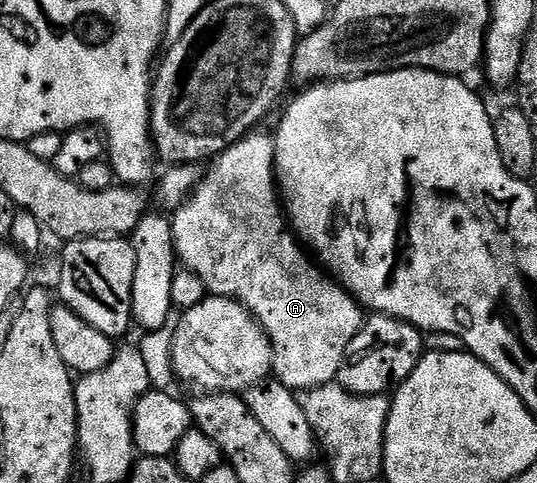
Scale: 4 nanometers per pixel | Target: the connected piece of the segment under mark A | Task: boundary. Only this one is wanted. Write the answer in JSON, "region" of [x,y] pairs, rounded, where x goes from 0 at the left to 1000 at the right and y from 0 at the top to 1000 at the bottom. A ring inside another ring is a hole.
{"region":[[[466,275],[436,296],[426,308],[413,315],[389,340],[387,352],[378,360],[376,375],[361,402],[322,439],[320,460],[324,464],[324,516],[337,551],[345,559],[365,565],[372,582],[382,590],[391,611],[408,611],[419,619],[436,619],[443,627],[453,627],[480,663],[480,671],[495,685],[497,698],[510,725],[510,764],[508,783],[520,785],[531,801],[542,810],[555,812],[562,807],[579,807],[583,801],[603,797],[607,791],[618,791],[629,783],[629,766],[641,747],[641,731],[648,714],[655,714],[655,698],[670,689],[678,667],[678,644],[665,619],[629,584],[616,573],[572,522],[564,505],[551,493],[538,460],[534,439],[521,418],[521,395],[514,385],[514,296],[508,286],[482,275]]]}

